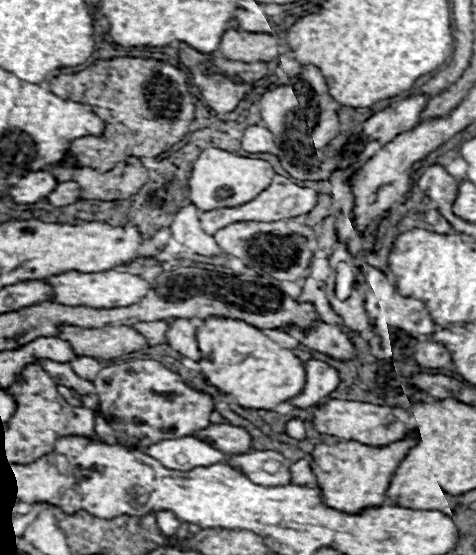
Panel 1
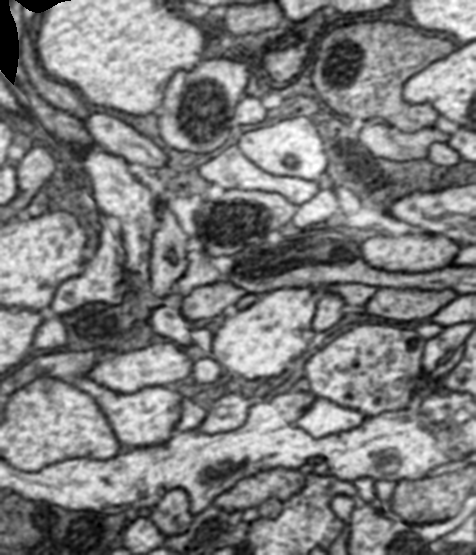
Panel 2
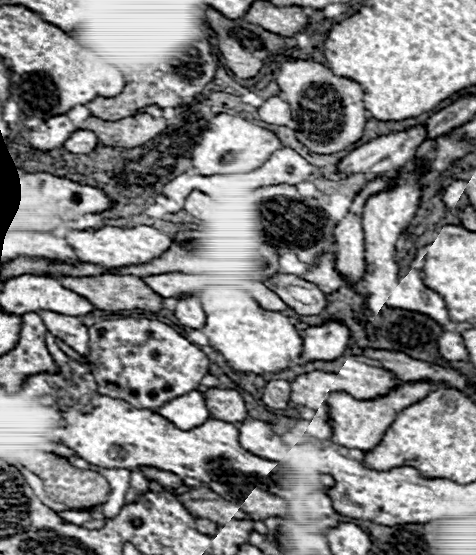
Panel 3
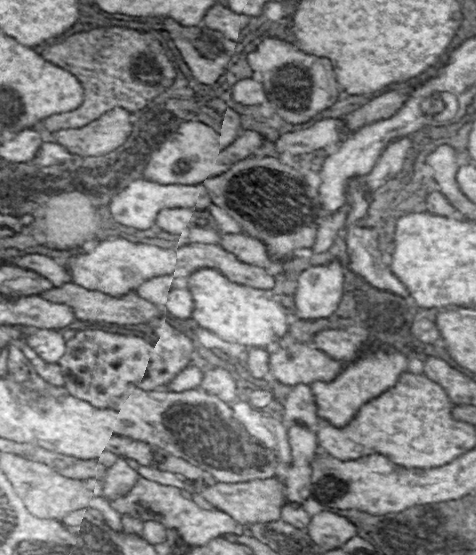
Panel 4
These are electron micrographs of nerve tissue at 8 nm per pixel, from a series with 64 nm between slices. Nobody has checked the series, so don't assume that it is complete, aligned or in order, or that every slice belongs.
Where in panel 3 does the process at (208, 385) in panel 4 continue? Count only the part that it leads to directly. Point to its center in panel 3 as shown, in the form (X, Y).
(227, 406)

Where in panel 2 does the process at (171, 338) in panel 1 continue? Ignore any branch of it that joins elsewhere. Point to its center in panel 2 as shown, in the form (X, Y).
(328, 314)

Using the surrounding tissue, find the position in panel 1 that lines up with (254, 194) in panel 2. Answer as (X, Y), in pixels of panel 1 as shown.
(258, 225)

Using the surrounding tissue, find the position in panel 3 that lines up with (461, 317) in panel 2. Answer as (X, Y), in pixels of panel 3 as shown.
(52, 303)

